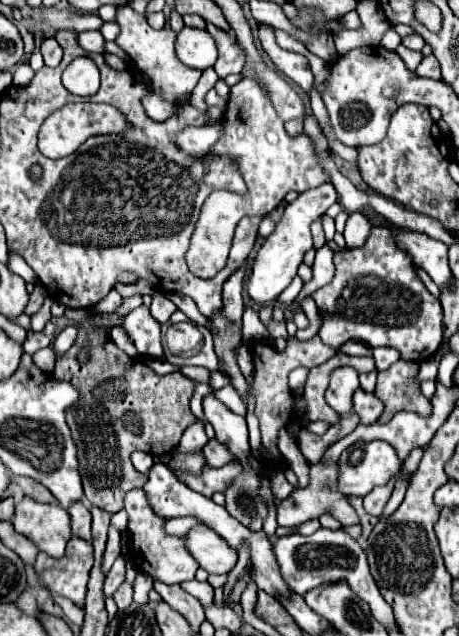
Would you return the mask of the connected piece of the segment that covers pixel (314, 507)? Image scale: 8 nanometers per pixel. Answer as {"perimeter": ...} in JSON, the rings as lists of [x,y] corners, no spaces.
{"perimeter":[[[319,461],[317,465],[311,465],[311,483],[307,489],[301,489],[297,487],[295,493],[281,501],[279,507],[277,507],[277,521],[281,527],[297,527],[309,519],[317,519],[321,513],[325,511],[331,511],[343,527],[349,527],[349,525],[357,525],[359,523],[359,515],[357,511],[351,507],[349,499],[343,497],[343,493],[339,493],[339,489],[335,489],[337,485],[337,479],[339,479],[339,465],[337,461]]]}

